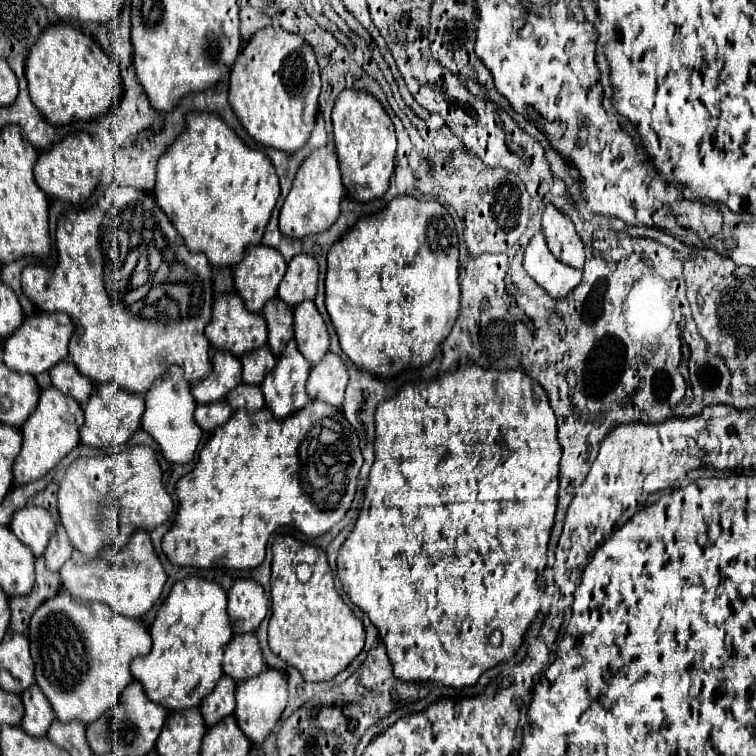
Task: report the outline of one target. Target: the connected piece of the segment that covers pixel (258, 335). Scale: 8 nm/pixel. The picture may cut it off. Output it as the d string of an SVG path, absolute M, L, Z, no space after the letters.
M232 291L232 293L224 293L222 297L218 297L214 301L212 319L206 325L206 337L210 339L214 349L230 351L236 357L240 357L252 349L258 349L260 345L264 345L268 339L268 331L266 331L264 317L260 313L252 313L252 311L244 309L244 301L240 301L238 293Z

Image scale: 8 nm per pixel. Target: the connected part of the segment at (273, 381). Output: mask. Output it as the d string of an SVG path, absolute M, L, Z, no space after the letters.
M290 341L284 353L278 357L276 369L272 369L272 373L268 373L260 385L266 407L276 417L284 419L310 403L310 397L304 389L310 367L312 365L296 349L296 343Z

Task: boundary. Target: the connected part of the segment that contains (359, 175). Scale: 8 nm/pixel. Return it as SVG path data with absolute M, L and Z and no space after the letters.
M342 91L332 111L334 143L342 169L342 183L348 197L354 201L378 199L388 191L390 175L394 173L396 157L396 135L394 123L368 91Z

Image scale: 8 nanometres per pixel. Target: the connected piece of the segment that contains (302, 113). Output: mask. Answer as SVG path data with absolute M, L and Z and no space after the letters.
M276 27L260 29L236 57L230 73L230 107L258 143L286 153L298 151L314 129L320 71L312 47L298 35Z

